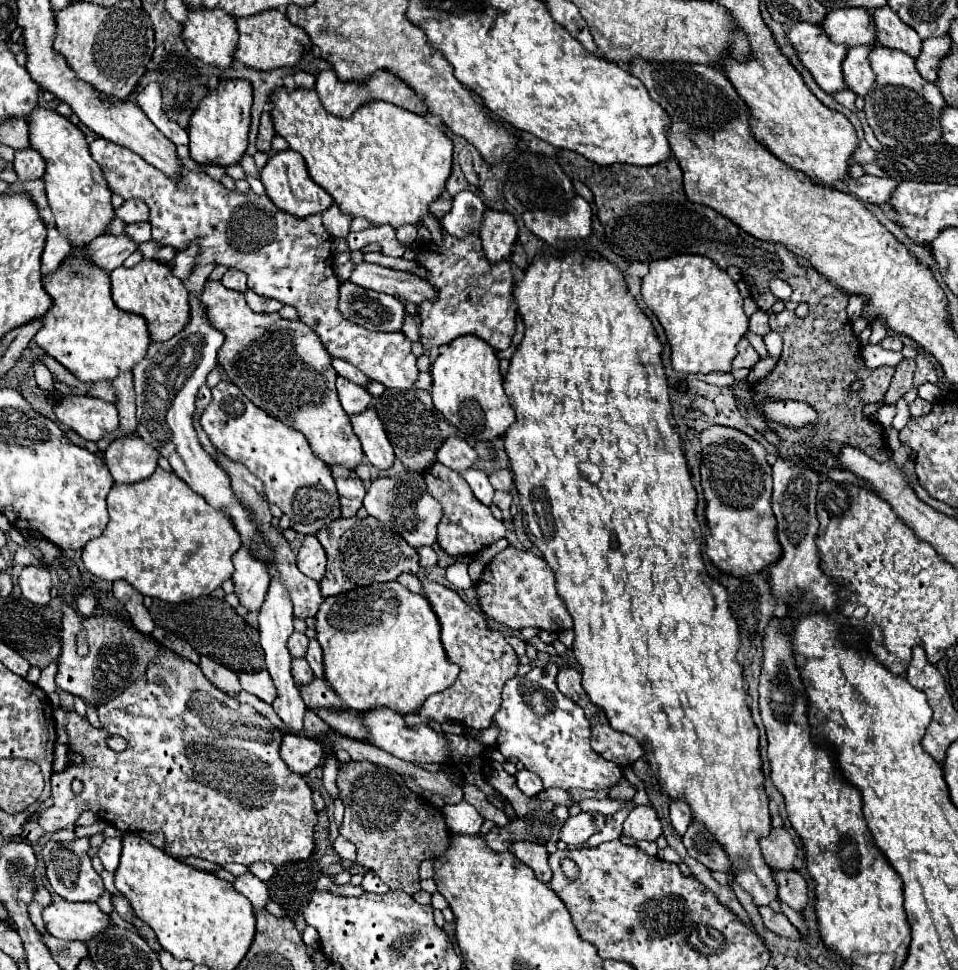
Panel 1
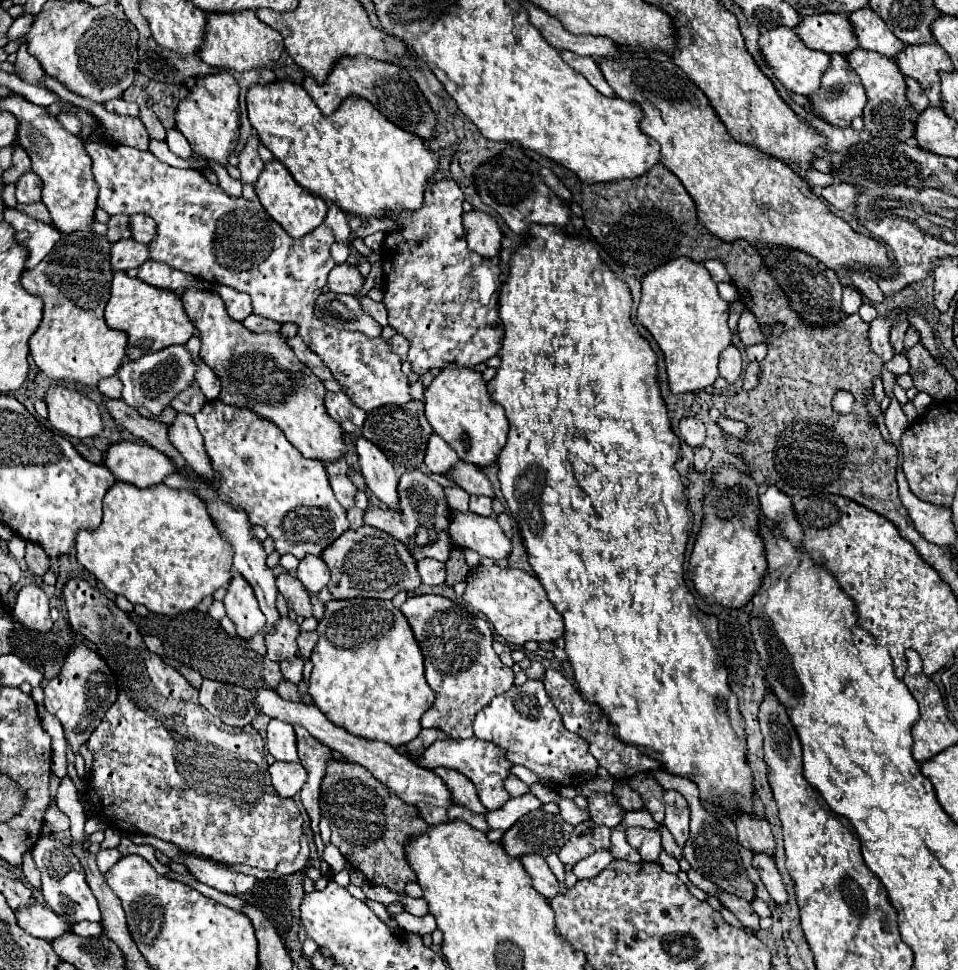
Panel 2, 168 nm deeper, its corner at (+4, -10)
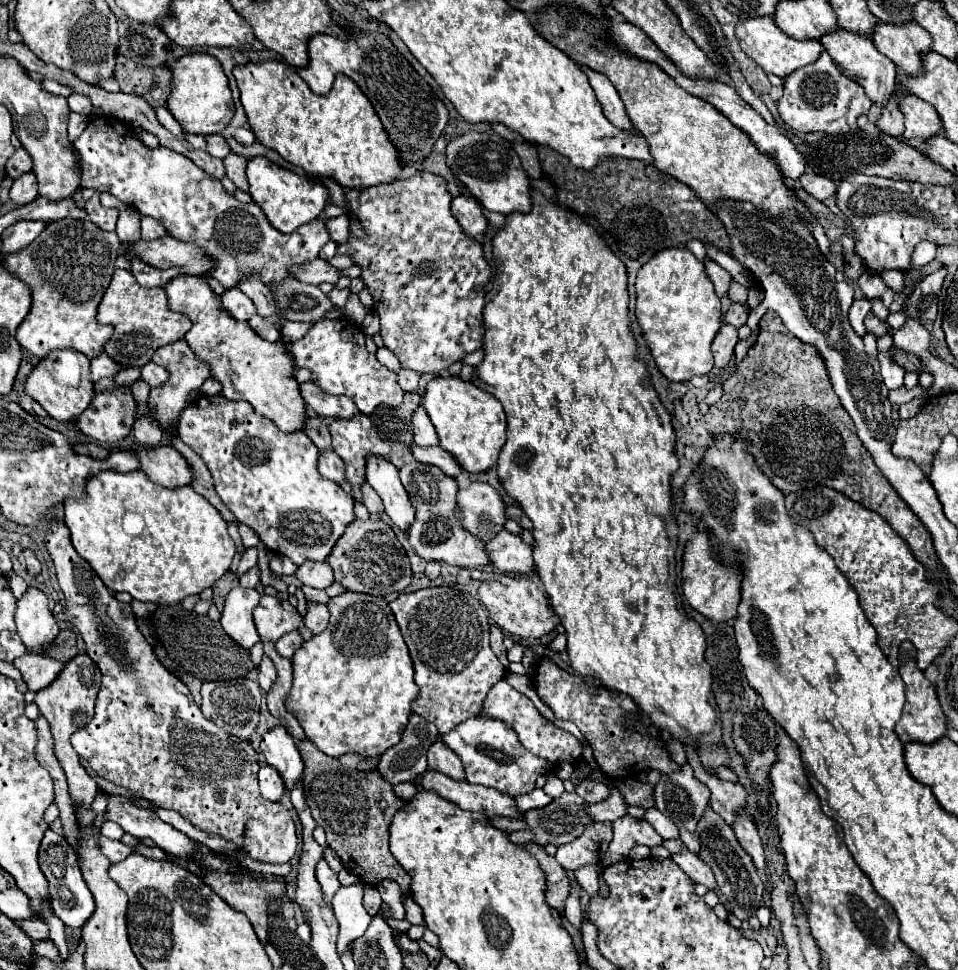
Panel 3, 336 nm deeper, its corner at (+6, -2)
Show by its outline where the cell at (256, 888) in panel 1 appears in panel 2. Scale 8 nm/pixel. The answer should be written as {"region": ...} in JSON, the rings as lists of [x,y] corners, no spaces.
{"region":[[[188,853],[188,859],[184,865],[190,869],[194,879],[198,879],[204,885],[210,885],[212,889],[218,889],[222,893],[232,893],[232,895],[242,895],[252,889],[256,883],[256,877],[248,877],[242,873],[234,873],[228,869],[222,869],[222,865],[216,865],[210,859],[202,859],[198,855]]]}

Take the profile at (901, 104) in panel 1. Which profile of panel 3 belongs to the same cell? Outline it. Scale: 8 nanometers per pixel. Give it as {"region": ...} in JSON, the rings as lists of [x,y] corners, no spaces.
{"region":[[[836,29],[836,31],[824,33],[820,37],[820,43],[830,53],[832,61],[842,69],[842,73],[846,77],[854,79],[858,85],[862,85],[864,91],[866,91],[866,95],[874,103],[884,105],[890,99],[890,95],[896,91],[896,65],[872,45],[872,39],[868,39],[864,35],[856,35],[852,31]]]}

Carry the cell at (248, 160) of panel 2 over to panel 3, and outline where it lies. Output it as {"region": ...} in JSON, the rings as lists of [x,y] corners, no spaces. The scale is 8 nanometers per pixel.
{"region":[[[230,153],[224,157],[224,169],[226,169],[226,177],[240,189],[240,191],[248,191],[248,181],[246,181],[246,159],[236,155],[236,153]]]}

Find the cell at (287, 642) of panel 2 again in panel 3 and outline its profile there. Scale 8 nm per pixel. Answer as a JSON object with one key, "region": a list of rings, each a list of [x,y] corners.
{"region":[[[264,595],[254,609],[254,623],[262,641],[276,641],[284,633],[298,629],[302,617],[286,599]]]}

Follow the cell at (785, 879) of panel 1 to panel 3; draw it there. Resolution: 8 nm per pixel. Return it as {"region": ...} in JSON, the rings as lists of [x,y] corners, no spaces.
{"region":[[[738,813],[732,827],[734,827],[734,833],[738,837],[738,843],[750,853],[756,869],[764,871],[766,869],[766,853],[764,853],[762,839],[758,835],[758,829],[754,825],[754,819],[746,813]]]}

